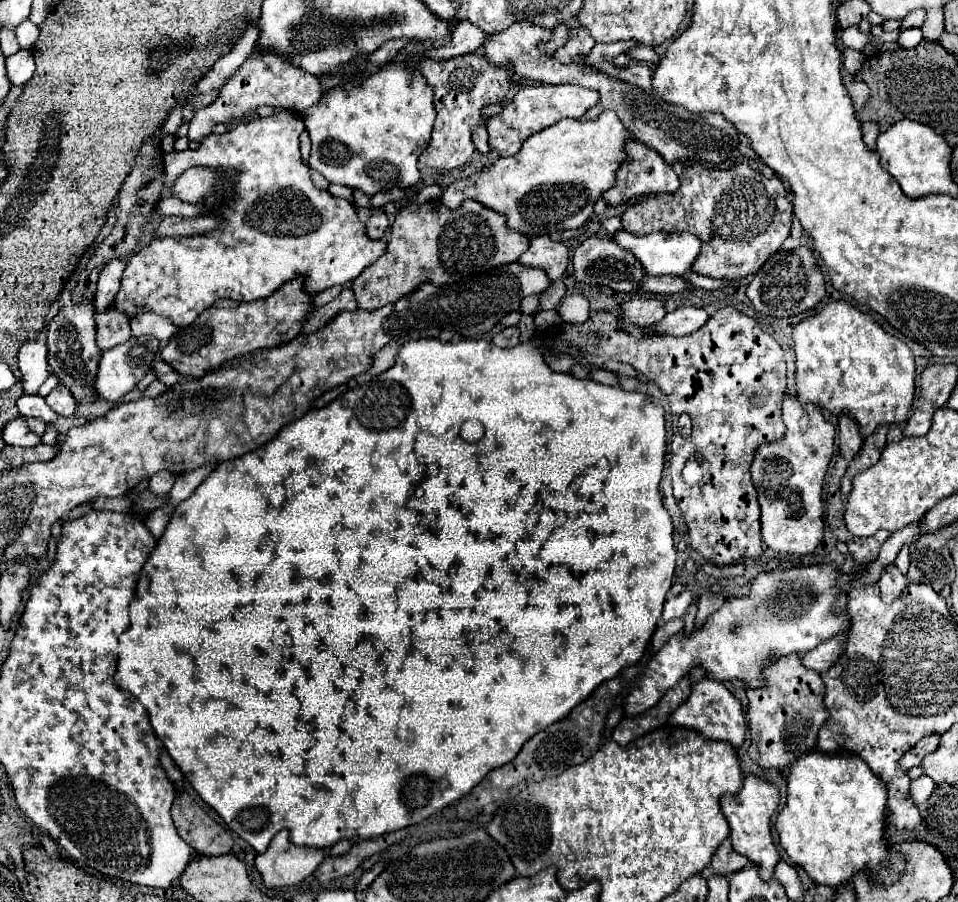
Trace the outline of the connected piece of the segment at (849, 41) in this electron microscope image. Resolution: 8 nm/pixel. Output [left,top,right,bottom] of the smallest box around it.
[842,27,870,49]

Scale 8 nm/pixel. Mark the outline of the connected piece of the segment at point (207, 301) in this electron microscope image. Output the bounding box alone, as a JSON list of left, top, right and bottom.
[112,111,386,327]

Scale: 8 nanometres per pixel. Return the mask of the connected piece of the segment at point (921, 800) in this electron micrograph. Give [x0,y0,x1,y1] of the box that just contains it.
[910,775,934,807]

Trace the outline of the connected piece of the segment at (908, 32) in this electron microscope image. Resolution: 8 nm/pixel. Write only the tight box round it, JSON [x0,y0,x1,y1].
[896,27,922,49]

